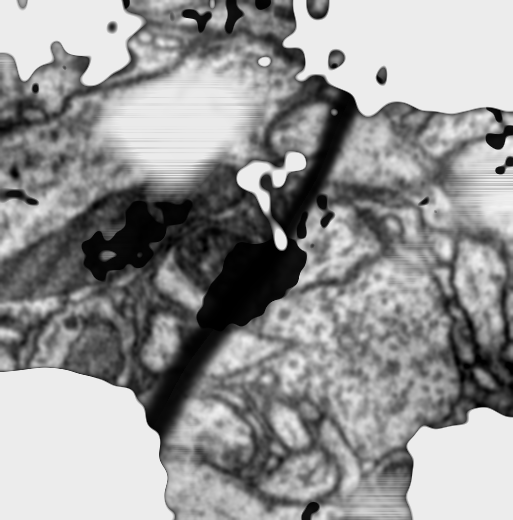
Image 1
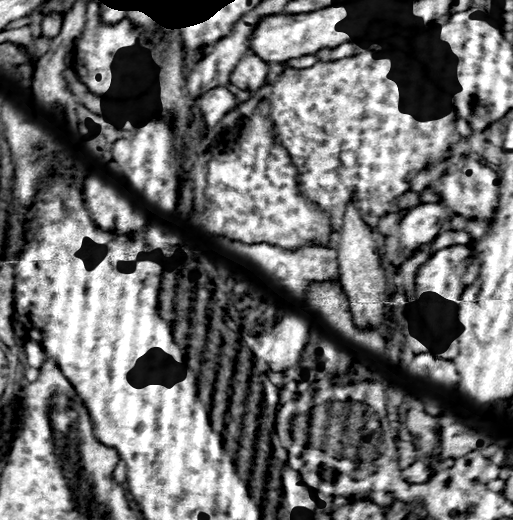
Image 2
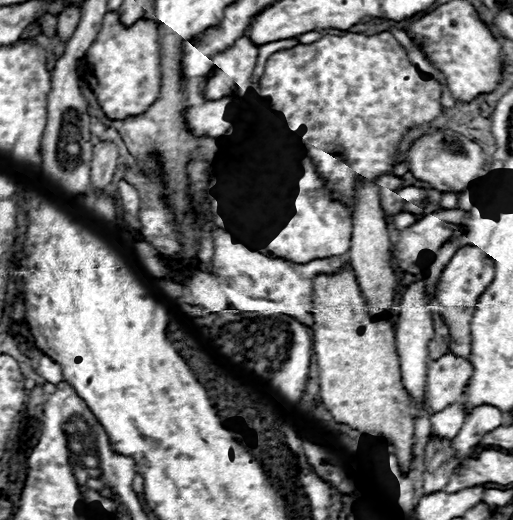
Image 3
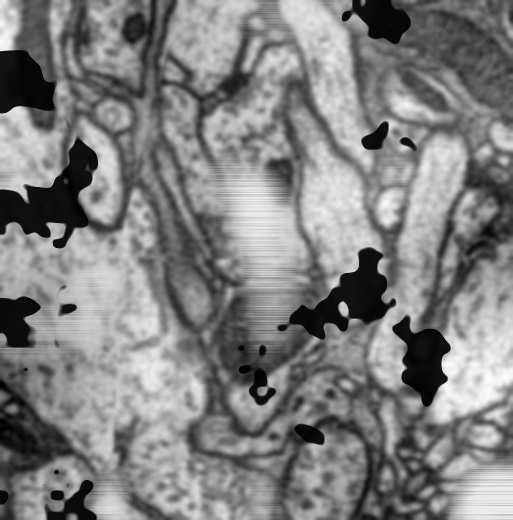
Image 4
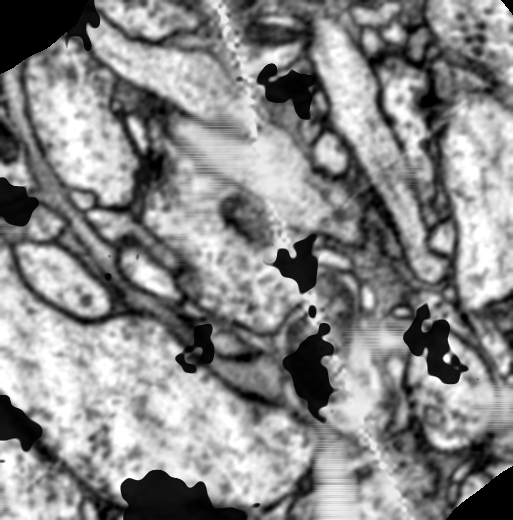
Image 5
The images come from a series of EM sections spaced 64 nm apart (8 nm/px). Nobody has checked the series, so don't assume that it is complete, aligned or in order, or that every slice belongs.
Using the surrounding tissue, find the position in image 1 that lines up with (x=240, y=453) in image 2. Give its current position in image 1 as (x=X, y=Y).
(x=65, y=244)

